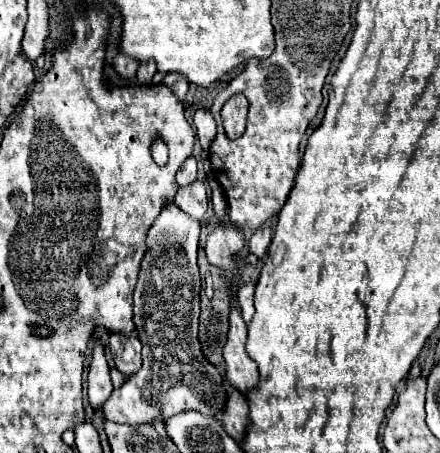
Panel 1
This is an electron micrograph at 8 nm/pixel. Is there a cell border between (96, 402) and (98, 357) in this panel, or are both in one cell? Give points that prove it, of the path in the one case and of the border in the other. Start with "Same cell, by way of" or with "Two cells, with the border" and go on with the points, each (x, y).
Same cell, by way of (95, 392)

